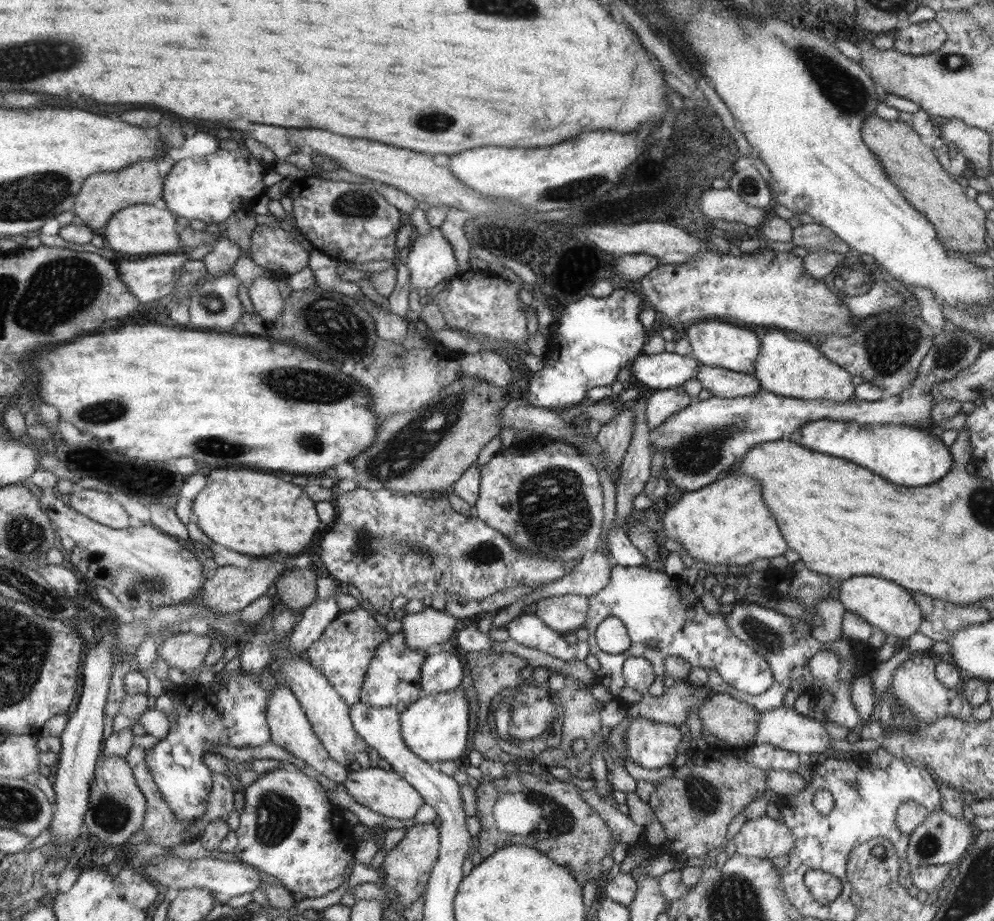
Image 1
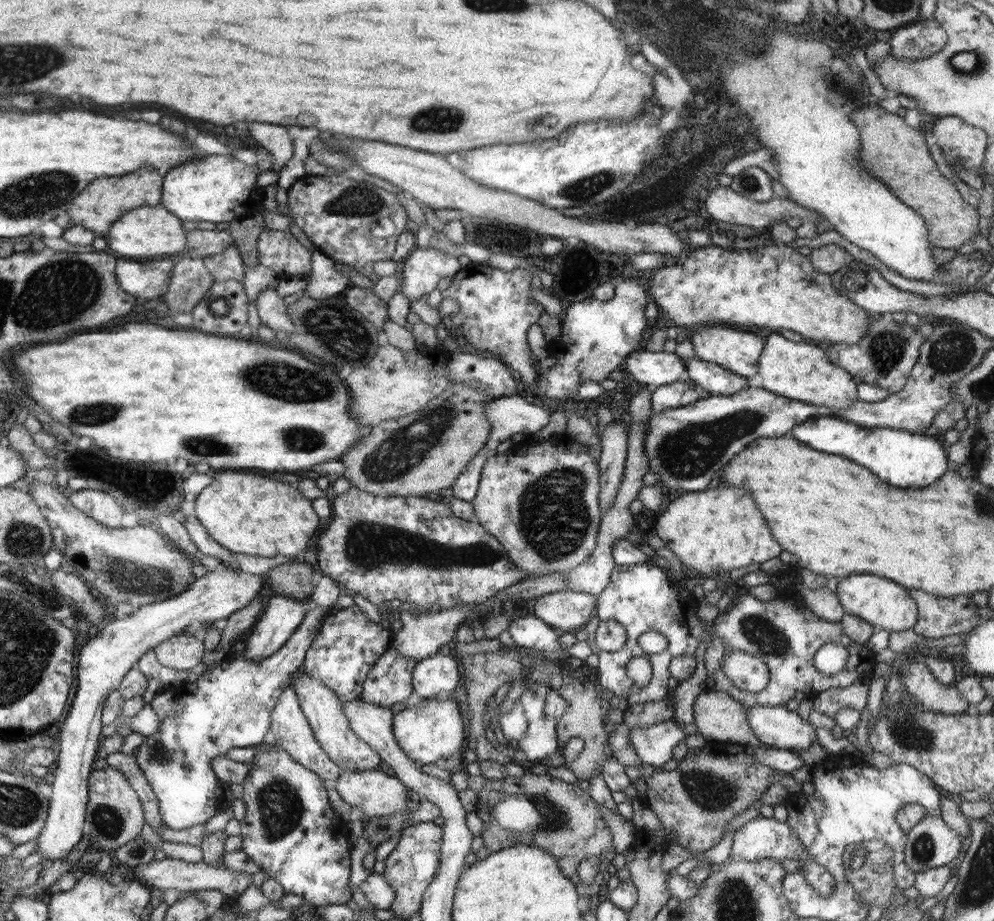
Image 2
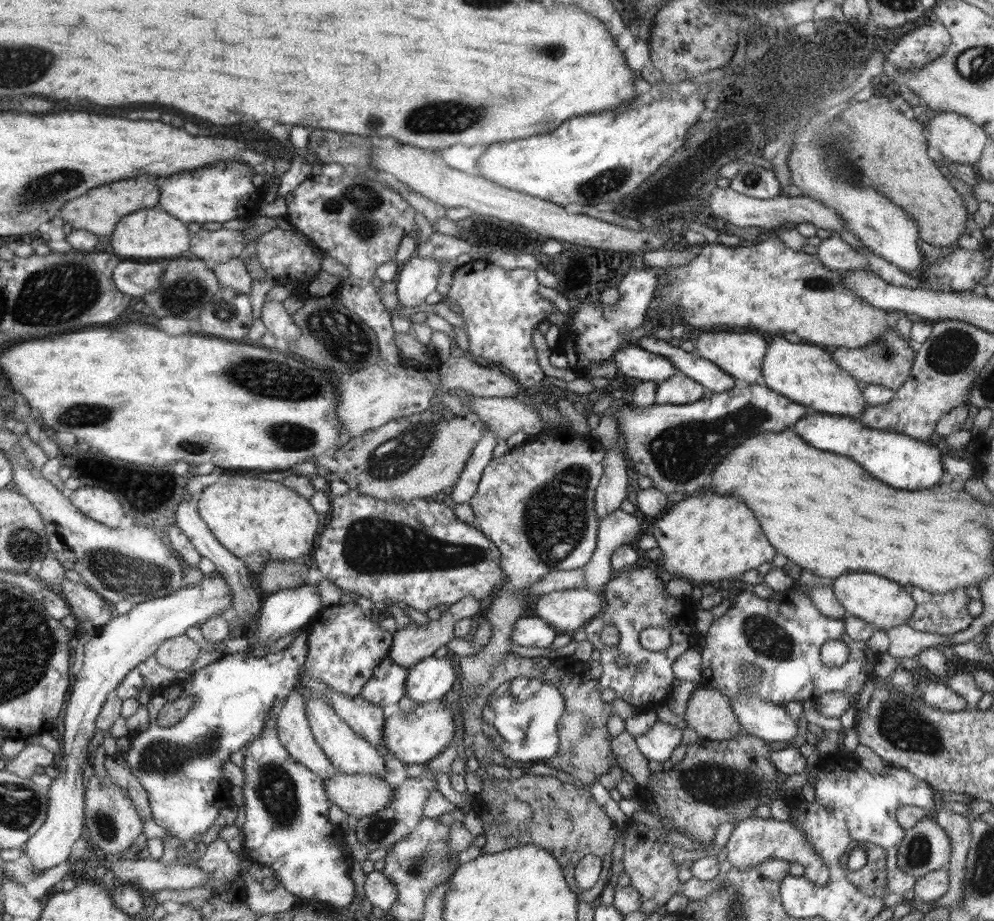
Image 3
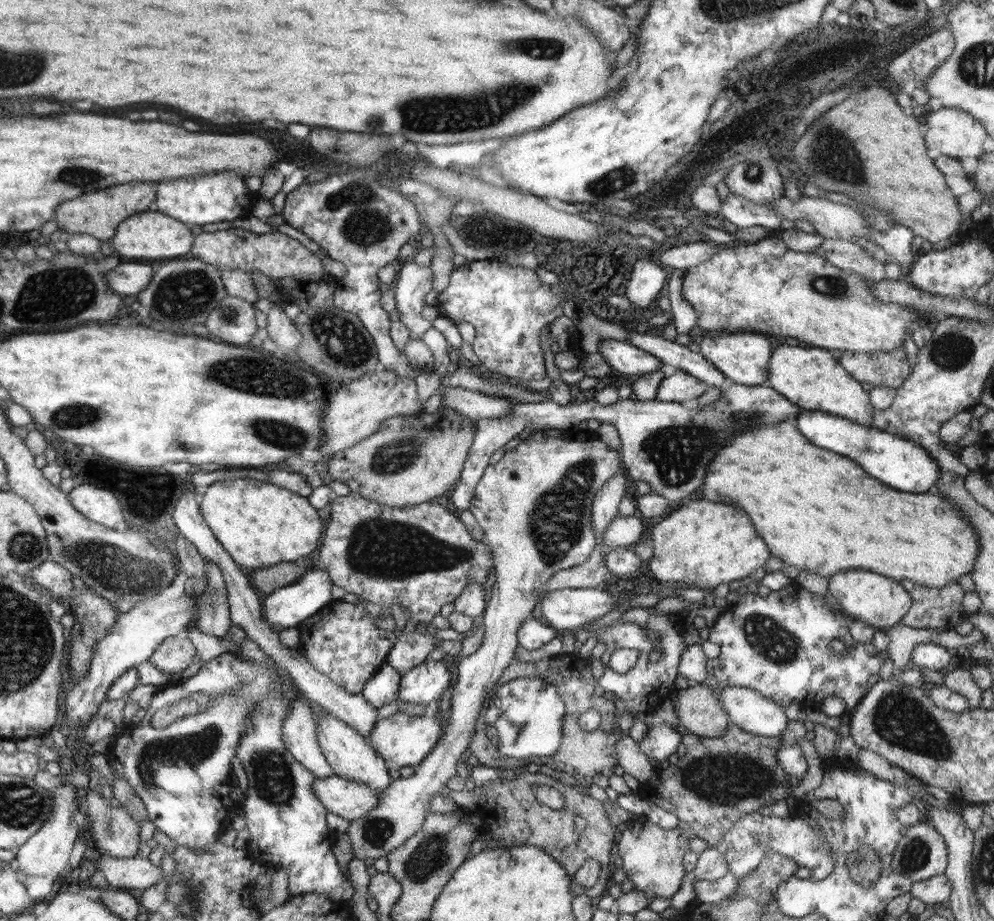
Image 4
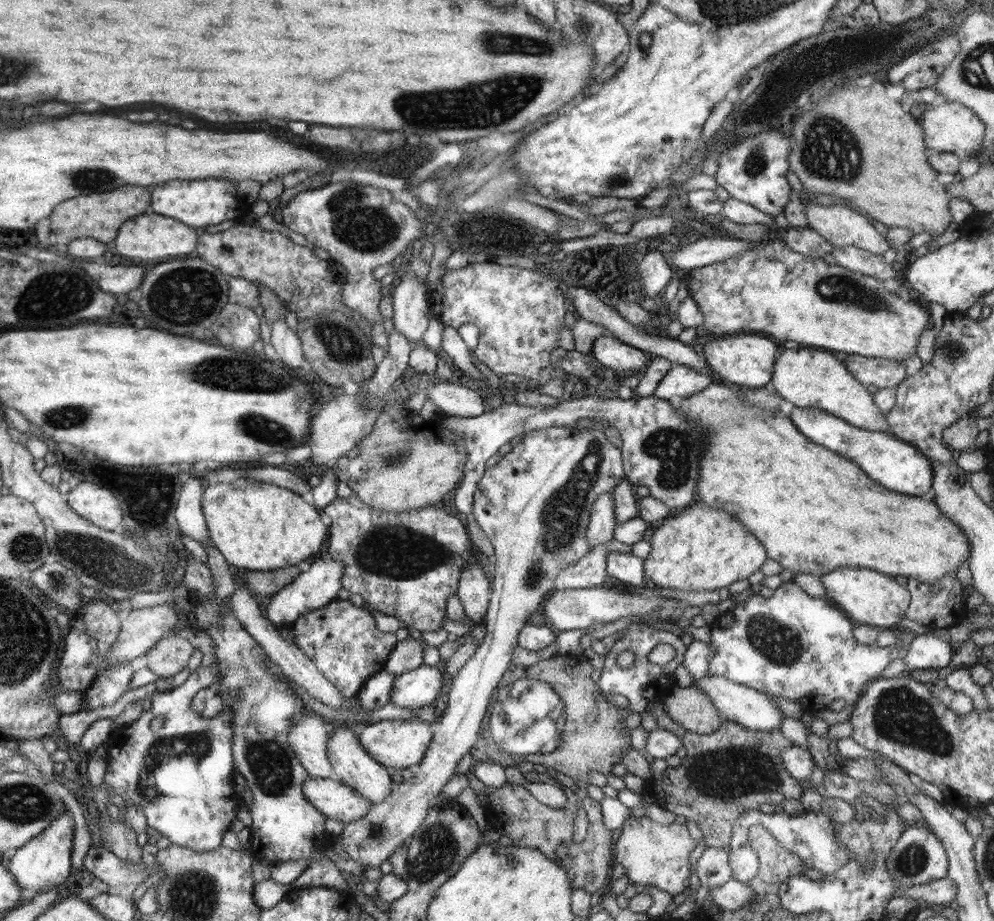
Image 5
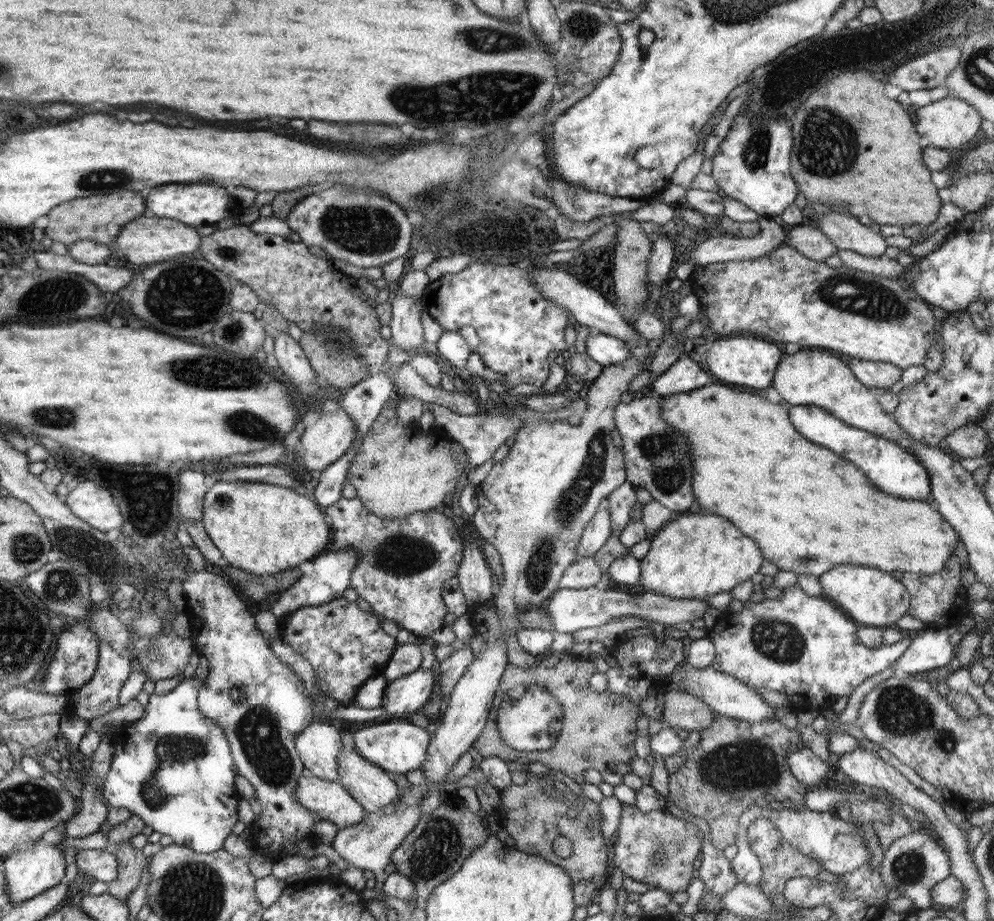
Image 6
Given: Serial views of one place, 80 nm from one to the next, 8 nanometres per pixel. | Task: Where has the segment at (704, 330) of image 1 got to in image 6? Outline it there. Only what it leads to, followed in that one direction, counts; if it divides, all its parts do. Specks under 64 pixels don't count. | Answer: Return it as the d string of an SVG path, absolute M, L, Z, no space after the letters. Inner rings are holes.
M752 336L723 337L714 341L703 356L703 366L715 382L722 384L726 382L764 391L771 387L774 372L782 360L783 353L778 345L764 342L760 338Z

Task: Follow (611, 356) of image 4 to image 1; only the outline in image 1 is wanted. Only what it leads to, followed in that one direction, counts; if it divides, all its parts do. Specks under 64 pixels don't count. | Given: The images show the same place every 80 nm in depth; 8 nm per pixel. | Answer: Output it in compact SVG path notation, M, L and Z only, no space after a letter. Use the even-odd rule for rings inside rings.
M677 353L646 354L637 356L630 364L636 380L656 390L670 390L684 386L698 372L699 362L692 356Z

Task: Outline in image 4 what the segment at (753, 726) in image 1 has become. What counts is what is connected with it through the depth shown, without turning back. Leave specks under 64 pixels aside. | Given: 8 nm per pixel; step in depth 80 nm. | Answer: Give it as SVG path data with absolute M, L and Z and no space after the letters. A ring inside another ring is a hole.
M690 683L686 689L675 689L670 699L680 724L691 734L713 739L730 728L717 692L706 684Z

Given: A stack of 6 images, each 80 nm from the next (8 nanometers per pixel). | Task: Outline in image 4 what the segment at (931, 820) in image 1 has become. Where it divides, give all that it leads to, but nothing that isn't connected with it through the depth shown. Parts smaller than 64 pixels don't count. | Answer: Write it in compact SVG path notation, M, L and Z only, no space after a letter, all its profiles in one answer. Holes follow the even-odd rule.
M926 820L907 827L906 834L893 853L892 870L896 874L906 875L912 882L920 882L939 874L945 874L948 860L945 840Z

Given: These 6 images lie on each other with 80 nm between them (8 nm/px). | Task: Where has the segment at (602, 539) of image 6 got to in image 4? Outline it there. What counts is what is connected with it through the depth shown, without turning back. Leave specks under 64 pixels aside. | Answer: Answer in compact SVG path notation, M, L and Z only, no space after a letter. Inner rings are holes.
M622 472L607 480L595 493L591 508L593 533L603 538L607 526L619 515L619 504L626 495L626 478Z

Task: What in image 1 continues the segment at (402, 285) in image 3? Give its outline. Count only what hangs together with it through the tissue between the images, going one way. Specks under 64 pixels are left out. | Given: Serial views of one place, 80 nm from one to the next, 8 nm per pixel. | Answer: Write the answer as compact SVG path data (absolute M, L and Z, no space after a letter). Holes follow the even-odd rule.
M433 227L424 235L418 234L414 244L410 247L405 265L410 271L411 288L417 291L424 288L429 292L444 279L453 278L459 270L454 249L438 227Z

